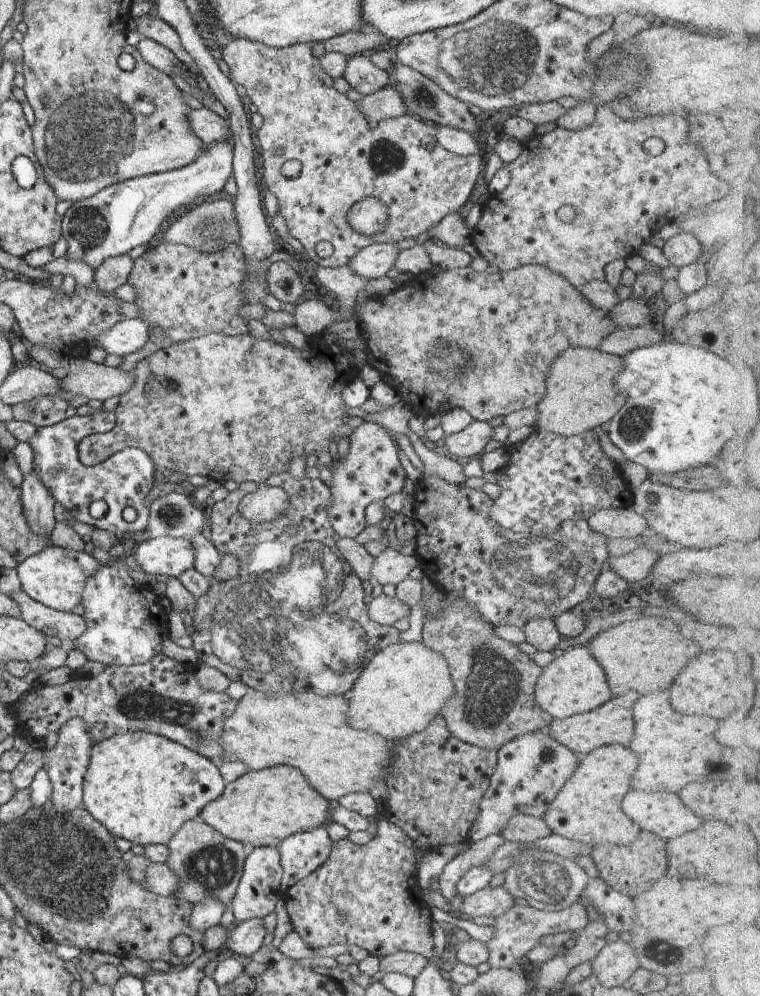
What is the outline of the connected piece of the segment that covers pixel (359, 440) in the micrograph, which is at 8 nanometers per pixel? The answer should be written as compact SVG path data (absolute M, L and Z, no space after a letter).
M366 421L354 430L346 458L331 466L333 499L327 513L340 538L354 539L364 530L364 510L370 503L382 503L386 497L402 492L406 474L398 458L398 449L390 430L381 424Z

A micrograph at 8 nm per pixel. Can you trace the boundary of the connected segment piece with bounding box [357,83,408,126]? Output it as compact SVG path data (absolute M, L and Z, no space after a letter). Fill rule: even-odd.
M394 83L364 95L357 105L371 126L375 126L382 119L398 118L408 112L404 99Z

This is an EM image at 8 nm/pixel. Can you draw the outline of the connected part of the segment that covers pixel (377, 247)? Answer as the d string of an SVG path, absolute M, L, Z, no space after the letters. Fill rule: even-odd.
M375 243L359 250L359 253L351 260L350 266L368 280L380 278L395 266L401 252L398 243Z

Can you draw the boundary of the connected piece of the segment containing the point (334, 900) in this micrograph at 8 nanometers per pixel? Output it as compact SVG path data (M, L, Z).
M381 817L377 820L377 835L367 844L357 845L347 838L333 842L328 860L282 893L293 930L313 949L346 943L379 958L406 951L436 960L431 929L433 919L417 881L417 854L420 851L406 831Z

